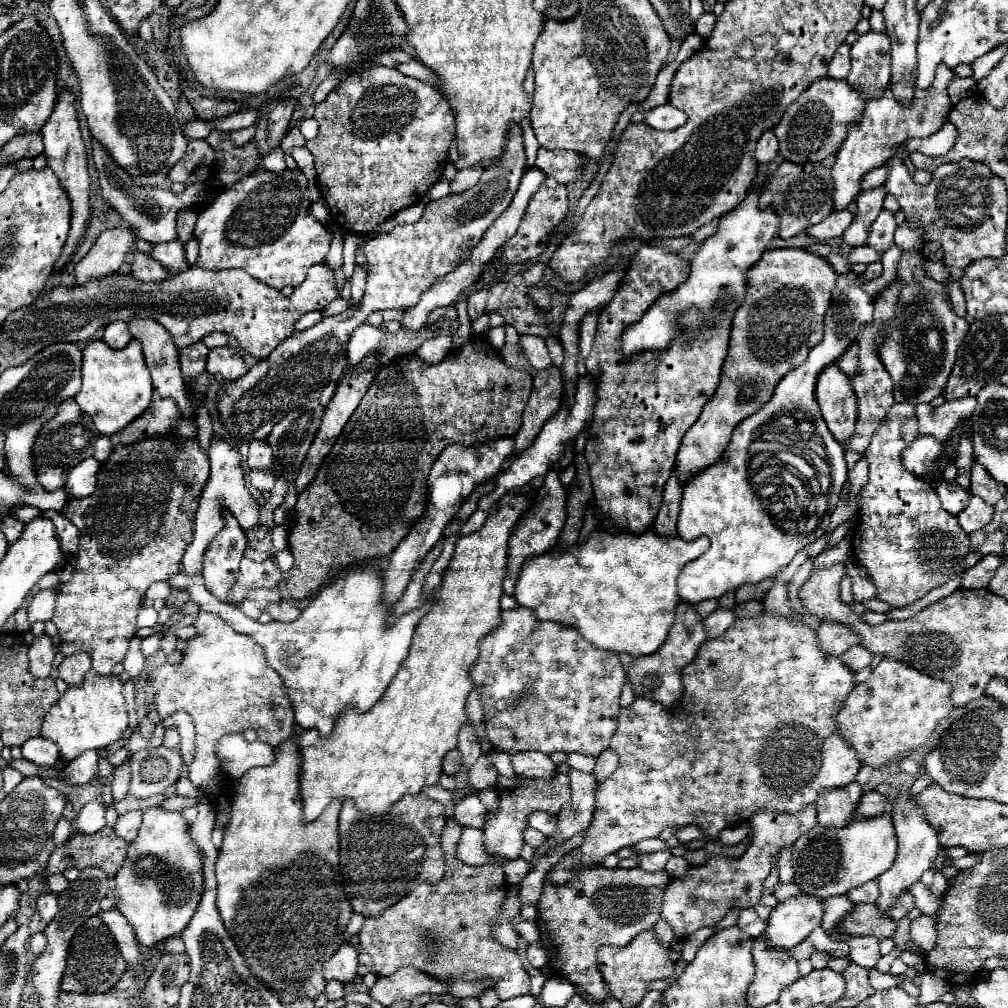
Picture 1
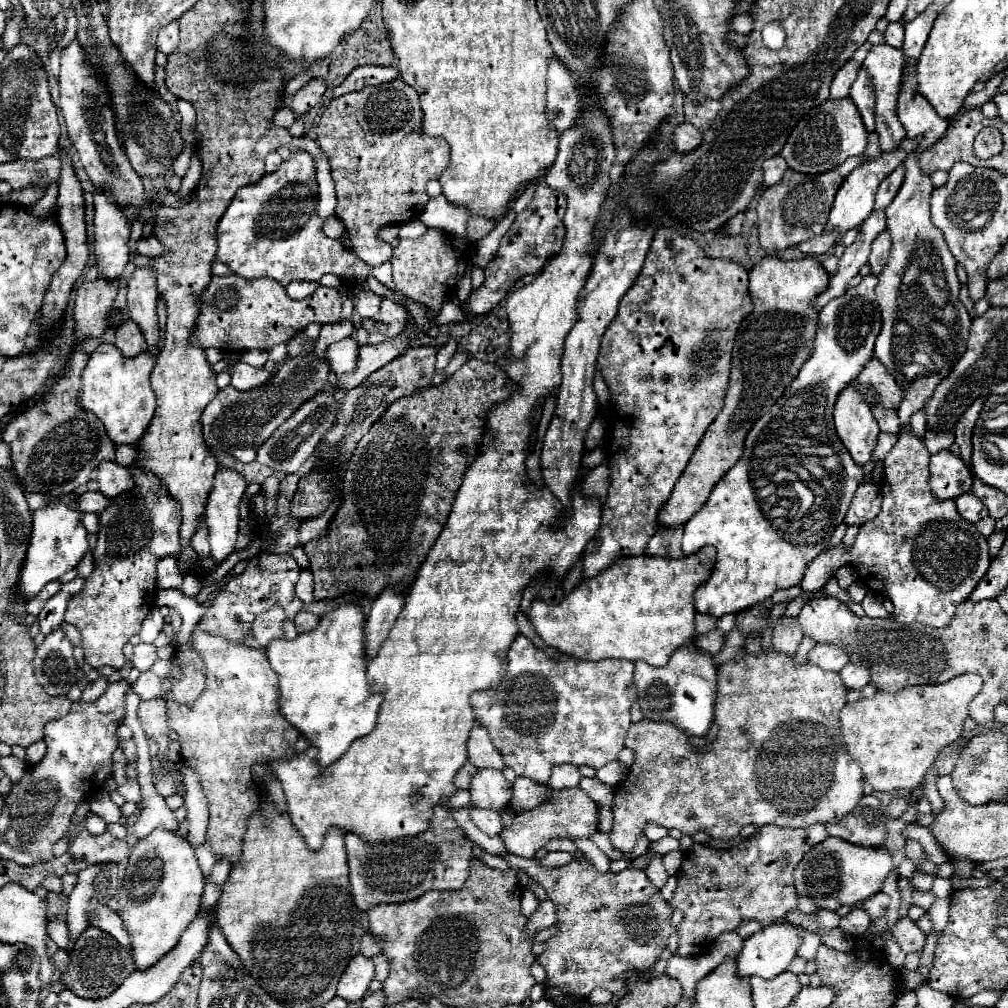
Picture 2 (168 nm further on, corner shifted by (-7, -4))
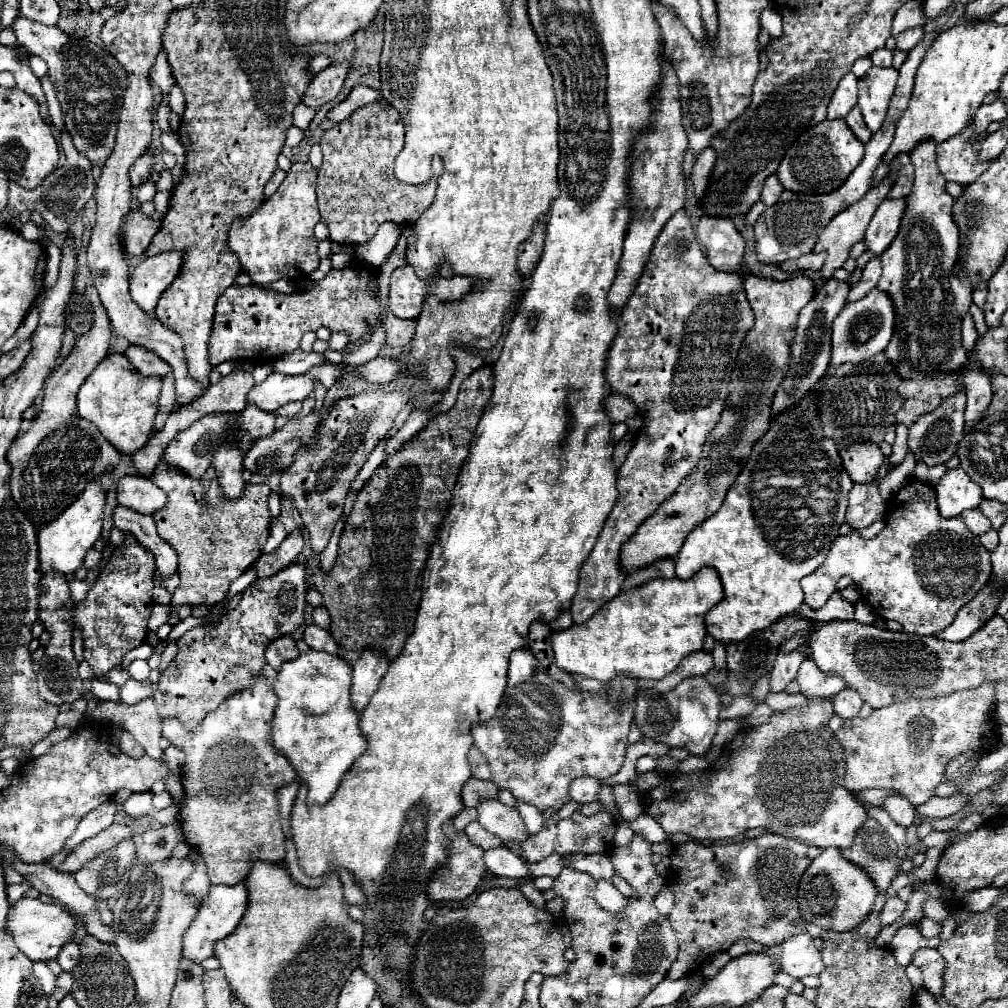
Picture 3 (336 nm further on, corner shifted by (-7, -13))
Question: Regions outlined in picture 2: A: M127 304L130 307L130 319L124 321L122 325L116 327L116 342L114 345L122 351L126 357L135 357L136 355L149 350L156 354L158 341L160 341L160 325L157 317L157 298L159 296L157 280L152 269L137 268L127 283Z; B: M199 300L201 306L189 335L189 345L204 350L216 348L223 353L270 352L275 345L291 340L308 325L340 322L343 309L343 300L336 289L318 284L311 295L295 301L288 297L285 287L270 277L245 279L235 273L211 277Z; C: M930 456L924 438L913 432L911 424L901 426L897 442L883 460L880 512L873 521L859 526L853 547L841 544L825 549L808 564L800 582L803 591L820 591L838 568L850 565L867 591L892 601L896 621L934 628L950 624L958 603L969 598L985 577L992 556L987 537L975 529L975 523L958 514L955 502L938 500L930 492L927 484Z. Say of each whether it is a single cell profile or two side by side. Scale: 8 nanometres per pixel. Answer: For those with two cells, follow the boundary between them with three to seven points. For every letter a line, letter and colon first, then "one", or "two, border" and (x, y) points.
A: two, border (129, 319), (137, 325), (147, 349)
B: one
C: one

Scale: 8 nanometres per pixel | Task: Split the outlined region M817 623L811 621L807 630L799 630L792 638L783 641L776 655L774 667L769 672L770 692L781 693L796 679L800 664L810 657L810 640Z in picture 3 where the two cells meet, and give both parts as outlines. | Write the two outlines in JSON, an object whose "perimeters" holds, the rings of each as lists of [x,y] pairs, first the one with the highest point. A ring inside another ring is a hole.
{"perimeters":[[[[811,621],[811,625],[807,630],[799,630],[792,638],[783,641],[780,644],[779,652],[784,654],[794,653],[795,651],[802,652],[805,659],[811,659],[810,657],[810,640],[813,631],[817,628],[817,623]]],[[[799,651],[789,654],[779,652],[779,654],[776,655],[774,667],[772,667],[771,672],[769,672],[770,692],[785,692],[790,682],[796,679],[798,669],[804,659],[804,655]]]]}

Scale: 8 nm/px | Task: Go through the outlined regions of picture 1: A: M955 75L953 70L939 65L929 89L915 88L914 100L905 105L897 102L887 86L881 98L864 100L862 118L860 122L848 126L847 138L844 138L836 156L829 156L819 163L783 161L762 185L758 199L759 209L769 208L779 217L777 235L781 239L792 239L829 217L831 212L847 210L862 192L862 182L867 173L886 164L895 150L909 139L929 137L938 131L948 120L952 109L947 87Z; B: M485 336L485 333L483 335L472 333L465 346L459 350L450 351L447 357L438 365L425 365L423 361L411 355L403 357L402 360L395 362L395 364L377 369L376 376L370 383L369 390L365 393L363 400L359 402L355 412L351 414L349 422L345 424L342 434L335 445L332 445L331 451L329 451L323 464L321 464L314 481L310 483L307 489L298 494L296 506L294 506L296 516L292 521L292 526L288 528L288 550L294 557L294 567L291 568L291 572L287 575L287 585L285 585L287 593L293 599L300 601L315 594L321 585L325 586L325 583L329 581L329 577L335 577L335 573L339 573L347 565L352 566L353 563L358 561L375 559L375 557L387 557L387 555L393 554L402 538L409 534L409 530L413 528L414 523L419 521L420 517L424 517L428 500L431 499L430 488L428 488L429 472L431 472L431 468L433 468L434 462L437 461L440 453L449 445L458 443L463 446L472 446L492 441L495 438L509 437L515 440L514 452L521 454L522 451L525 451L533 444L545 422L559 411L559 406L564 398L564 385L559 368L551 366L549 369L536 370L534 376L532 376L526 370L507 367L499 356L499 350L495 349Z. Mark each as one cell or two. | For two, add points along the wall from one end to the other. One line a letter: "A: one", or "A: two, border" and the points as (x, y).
A: two, border (836, 156), (830, 168), (831, 199), (834, 210)
B: two, border (532, 376), (532, 389), (524, 406), (521, 423), (514, 438)

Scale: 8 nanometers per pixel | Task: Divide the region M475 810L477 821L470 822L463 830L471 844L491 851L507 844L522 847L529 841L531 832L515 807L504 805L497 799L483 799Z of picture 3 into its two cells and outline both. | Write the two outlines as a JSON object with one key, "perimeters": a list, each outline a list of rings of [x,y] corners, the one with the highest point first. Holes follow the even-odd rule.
{"perimeters":[[[[483,799],[475,808],[478,813],[477,822],[490,832],[502,845],[515,844],[522,847],[529,841],[531,832],[518,813],[518,809],[502,804],[497,799]]],[[[477,821],[470,822],[463,830],[471,844],[475,844],[485,851],[491,851],[502,845],[497,837],[486,831]]]]}

